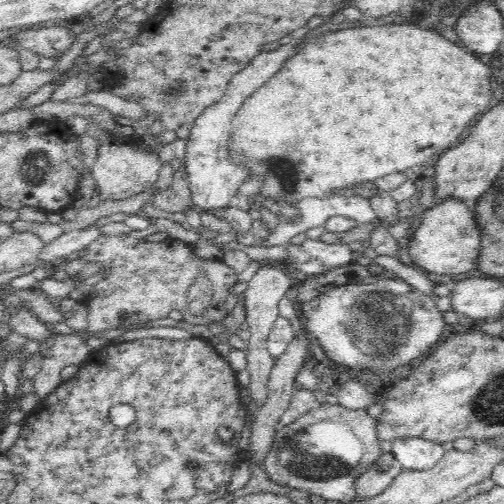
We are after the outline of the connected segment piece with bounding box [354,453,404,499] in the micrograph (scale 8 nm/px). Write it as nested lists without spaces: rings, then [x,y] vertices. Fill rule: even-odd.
[[[392,453],[382,454],[375,464],[368,467],[356,480],[356,497],[373,497],[388,487],[392,479],[403,471],[403,466]]]

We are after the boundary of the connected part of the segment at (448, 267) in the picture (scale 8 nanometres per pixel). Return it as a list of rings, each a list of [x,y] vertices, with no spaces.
[[[450,198],[436,203],[424,212],[420,226],[412,232],[409,253],[420,268],[434,274],[464,274],[477,268],[481,238],[479,226],[471,205]]]

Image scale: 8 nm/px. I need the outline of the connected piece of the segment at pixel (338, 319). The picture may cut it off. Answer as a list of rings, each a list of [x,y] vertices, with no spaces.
[[[378,277],[371,283],[353,283],[330,288],[310,301],[301,303],[304,311],[302,327],[304,331],[314,334],[326,355],[334,362],[377,376],[380,372],[404,366],[434,349],[447,325],[443,312],[438,310],[434,300],[435,296],[418,291],[405,281],[402,282],[402,279]]]

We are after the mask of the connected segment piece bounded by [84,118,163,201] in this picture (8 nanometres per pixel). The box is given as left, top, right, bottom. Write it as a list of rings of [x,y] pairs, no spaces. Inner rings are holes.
[[[88,121],[88,130],[84,132],[98,141],[97,158],[93,167],[92,177],[94,177],[97,192],[100,193],[103,200],[126,200],[136,197],[141,192],[154,189],[159,180],[160,170],[163,168],[163,162],[159,159],[158,152],[141,150],[141,141],[136,145],[136,138],[129,136],[120,136],[107,132],[99,124]]]

